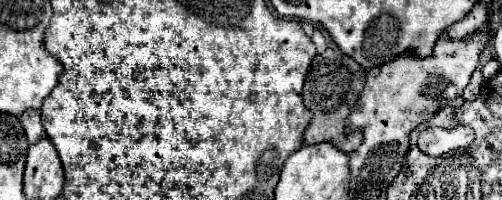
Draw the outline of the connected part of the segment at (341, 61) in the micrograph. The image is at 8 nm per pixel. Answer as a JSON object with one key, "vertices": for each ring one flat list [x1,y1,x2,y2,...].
{"vertices":[[328,48,324,54,316,54,306,74,304,84,304,104,314,112,310,126,304,132,304,144,318,144,318,142,332,142,344,152,352,152,362,142,362,132,352,130,346,132,346,118,364,88,364,72,362,68,348,56,336,52,336,48]]}

